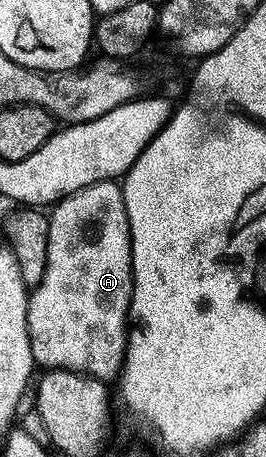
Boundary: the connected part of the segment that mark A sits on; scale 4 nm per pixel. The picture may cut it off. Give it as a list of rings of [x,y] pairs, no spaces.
[[[112,179],[101,180],[98,183],[87,185],[60,199],[52,208],[53,213],[48,216],[49,236],[47,237],[46,271],[37,287],[28,292],[27,323],[25,331],[30,334],[30,347],[33,362],[38,368],[51,371],[78,371],[80,375],[89,375],[92,379],[102,381],[116,380],[121,374],[121,366],[125,363],[125,341],[131,326],[129,306],[133,300],[133,250],[131,249],[131,233],[127,221],[127,209],[123,201],[121,183]]]

